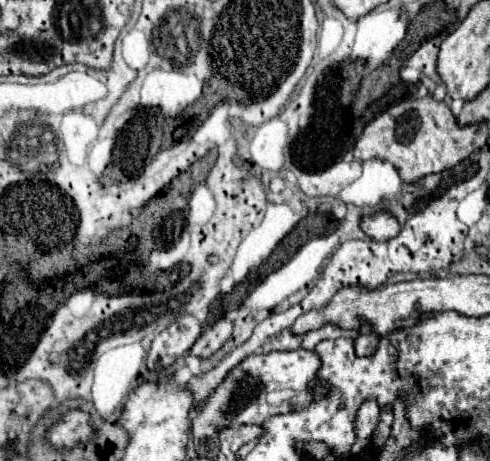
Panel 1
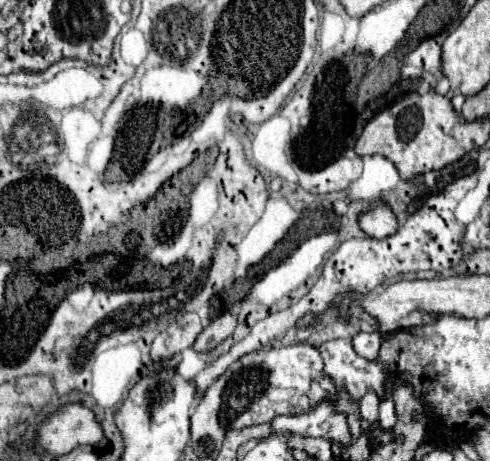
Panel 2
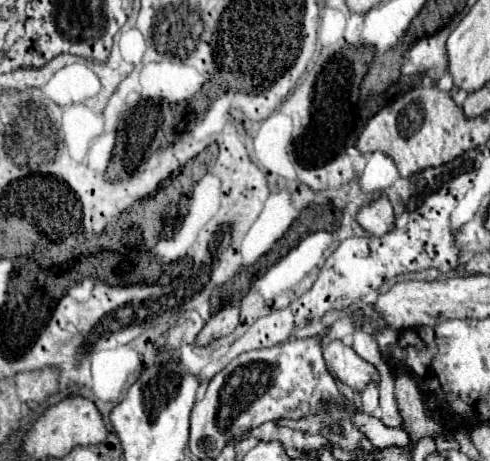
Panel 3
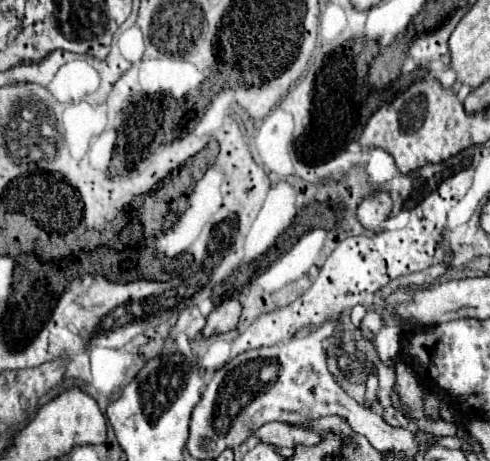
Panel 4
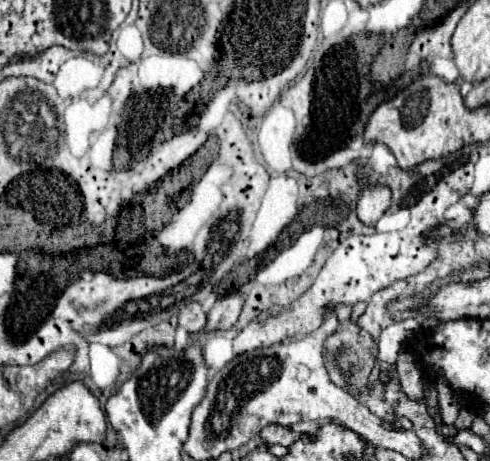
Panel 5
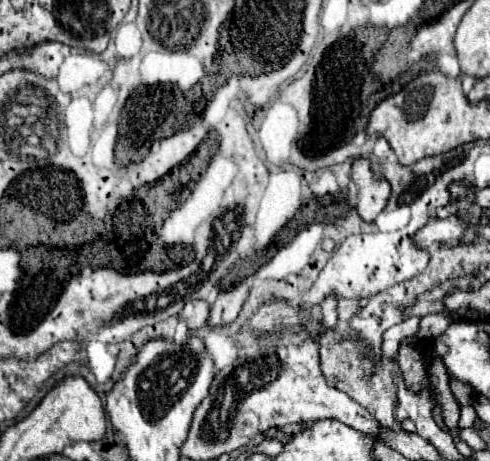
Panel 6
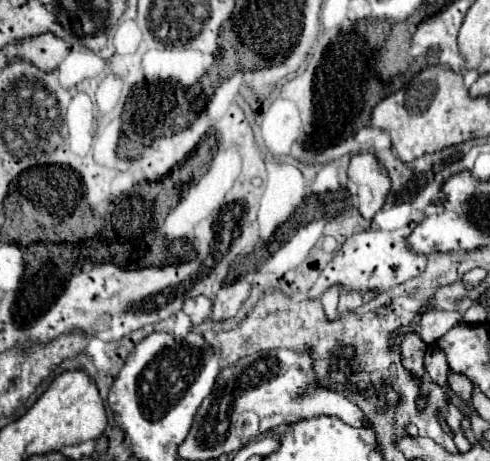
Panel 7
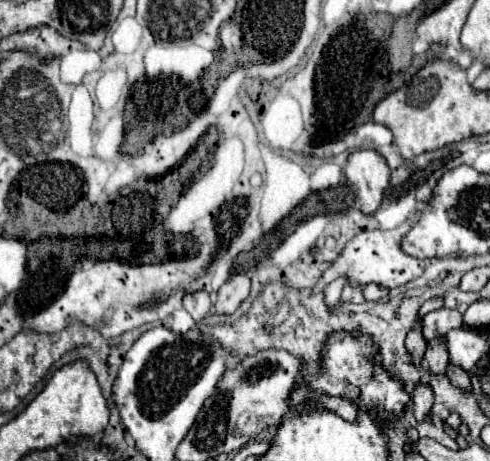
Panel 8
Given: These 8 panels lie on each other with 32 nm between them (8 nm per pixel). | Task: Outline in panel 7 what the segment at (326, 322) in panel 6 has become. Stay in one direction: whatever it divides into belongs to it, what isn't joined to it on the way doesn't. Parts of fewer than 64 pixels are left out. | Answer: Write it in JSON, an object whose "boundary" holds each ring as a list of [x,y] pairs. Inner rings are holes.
{"boundary":[[[330,288],[324,296],[322,296],[322,306],[326,312],[326,318],[332,322],[338,316],[338,296],[340,292],[336,292],[336,288]]]}

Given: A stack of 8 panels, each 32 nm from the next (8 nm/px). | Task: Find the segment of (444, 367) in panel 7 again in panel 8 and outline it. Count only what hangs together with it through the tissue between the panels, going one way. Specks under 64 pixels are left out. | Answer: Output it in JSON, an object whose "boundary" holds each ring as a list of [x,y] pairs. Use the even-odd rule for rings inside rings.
{"boundary":[[[434,338],[428,342],[424,362],[432,374],[444,374],[448,368],[448,352],[444,352],[444,338]]]}

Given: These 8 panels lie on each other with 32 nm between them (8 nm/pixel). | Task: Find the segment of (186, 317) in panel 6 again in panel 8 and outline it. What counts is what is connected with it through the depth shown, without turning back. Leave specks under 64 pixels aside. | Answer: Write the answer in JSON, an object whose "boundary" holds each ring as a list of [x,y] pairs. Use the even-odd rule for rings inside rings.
{"boundary":[[[196,292],[196,294],[184,296],[184,308],[196,322],[200,322],[210,314],[212,302],[210,302],[210,296],[206,292]]]}

